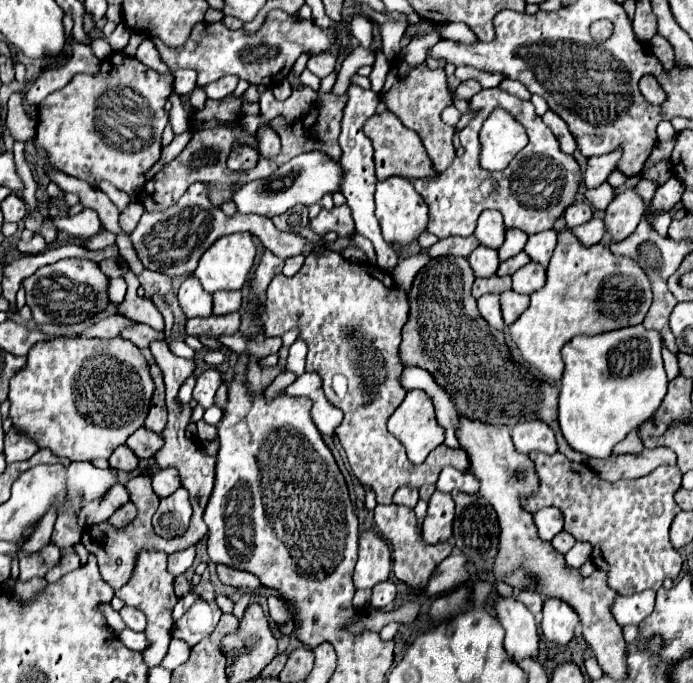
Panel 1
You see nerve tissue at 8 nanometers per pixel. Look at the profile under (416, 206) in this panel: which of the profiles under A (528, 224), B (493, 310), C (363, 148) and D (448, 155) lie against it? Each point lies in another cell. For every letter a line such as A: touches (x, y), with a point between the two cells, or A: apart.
A: touches (423, 201)
B: apart
C: touches (378, 221)
D: apart

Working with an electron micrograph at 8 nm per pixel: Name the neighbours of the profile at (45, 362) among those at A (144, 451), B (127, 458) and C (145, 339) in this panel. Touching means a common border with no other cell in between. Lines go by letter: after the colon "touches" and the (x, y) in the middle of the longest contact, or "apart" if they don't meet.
A: touches (132, 433)
B: touches (114, 449)
C: touches (131, 341)

